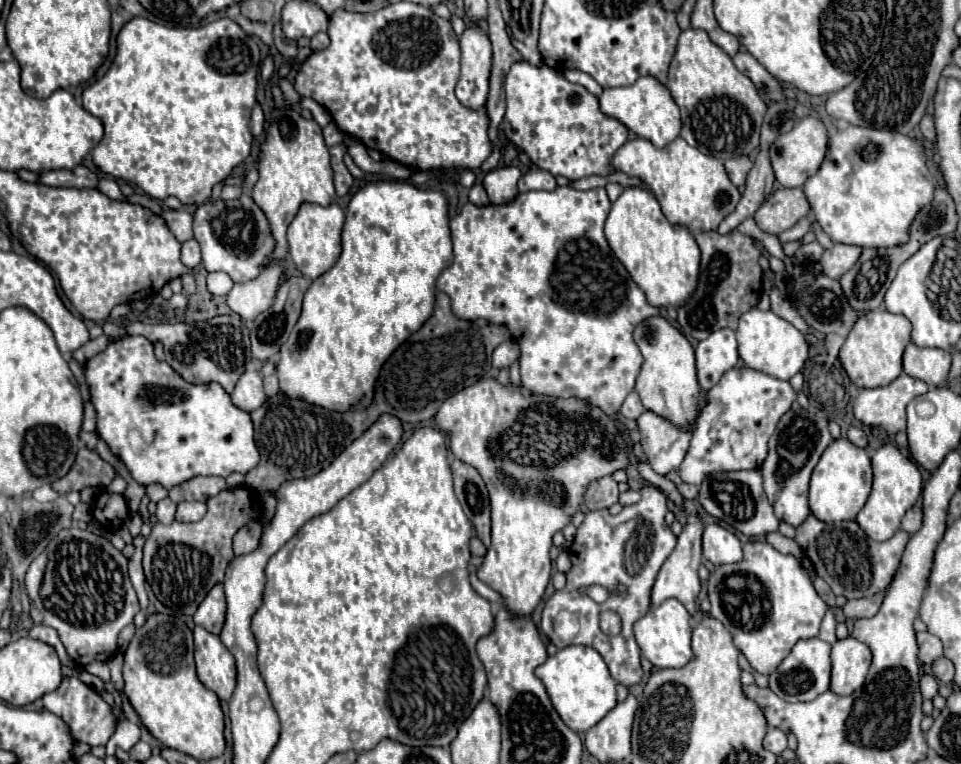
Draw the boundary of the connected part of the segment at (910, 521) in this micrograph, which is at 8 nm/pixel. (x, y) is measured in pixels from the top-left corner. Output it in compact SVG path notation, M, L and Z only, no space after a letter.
M914 505L914 507L910 507L910 509L906 511L906 515L902 517L902 529L912 535L912 533L916 533L920 527L922 527L922 509L920 509L920 505Z

